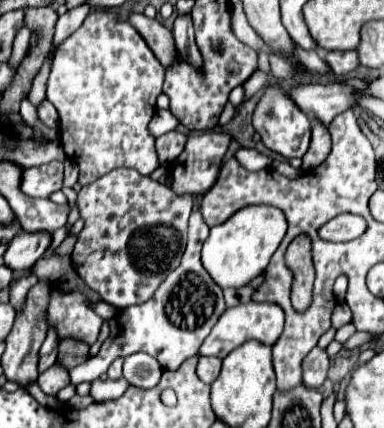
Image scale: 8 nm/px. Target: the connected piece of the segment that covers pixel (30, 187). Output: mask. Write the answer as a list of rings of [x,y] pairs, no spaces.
[[[53,160],[43,166],[21,172],[21,192],[31,198],[49,198],[51,192],[63,186],[63,162]]]

